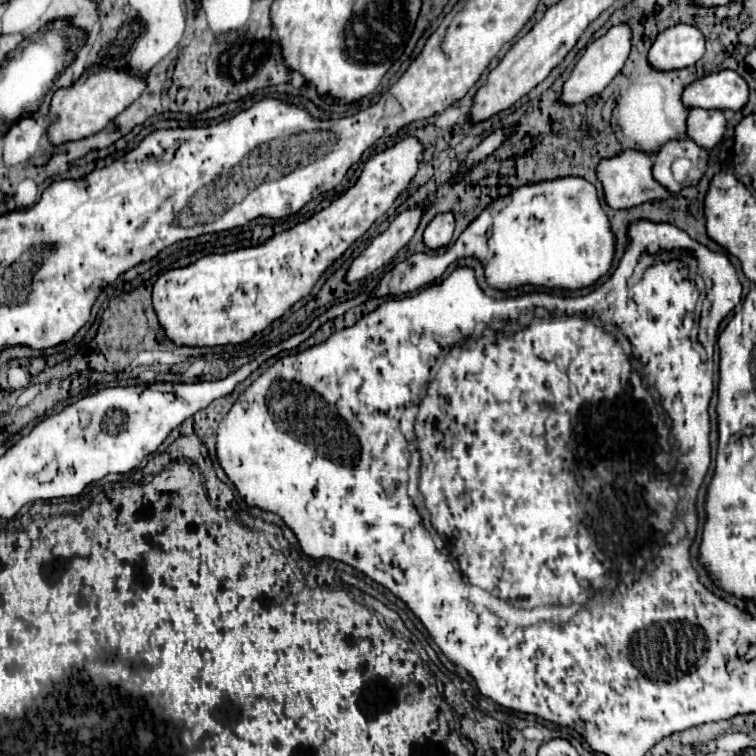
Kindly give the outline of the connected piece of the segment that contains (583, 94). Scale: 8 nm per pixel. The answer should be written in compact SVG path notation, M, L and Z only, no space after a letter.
M618 24L612 26L604 36L600 36L598 40L594 40L582 54L582 58L576 62L570 78L564 82L562 86L562 96L560 102L562 104L580 104L596 94L600 94L610 82L612 78L622 70L626 58L630 54L630 28L626 24Z

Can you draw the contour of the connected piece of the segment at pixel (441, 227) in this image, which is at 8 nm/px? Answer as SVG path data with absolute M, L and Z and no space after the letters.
M450 212L438 214L424 230L424 244L428 248L444 248L450 244L454 234L454 216Z

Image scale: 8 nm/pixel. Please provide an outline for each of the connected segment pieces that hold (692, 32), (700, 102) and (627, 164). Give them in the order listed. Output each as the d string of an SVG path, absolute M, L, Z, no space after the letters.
M676 24L656 38L648 60L658 70L678 70L696 64L704 50L704 34L696 26Z
M722 70L686 86L682 102L688 108L742 110L748 102L748 94L748 82L740 74L734 70Z
M626 150L614 158L602 160L598 166L598 178L604 186L604 194L606 194L608 204L612 208L634 208L644 202L666 200L670 196L670 190L654 180L652 166L654 166L652 156L646 152L638 152L638 150Z

